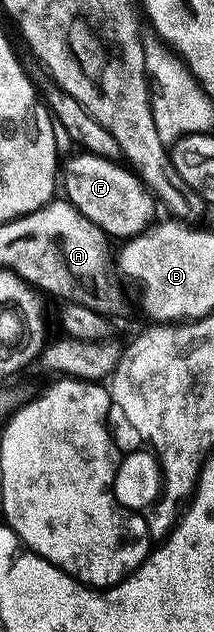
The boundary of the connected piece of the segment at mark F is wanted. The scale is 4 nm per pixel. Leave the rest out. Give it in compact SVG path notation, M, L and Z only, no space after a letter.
M78 152L78 155L67 166L65 163L64 182L65 178L65 201L72 203L84 216L88 216L88 220L92 220L92 224L96 224L96 228L100 228L111 239L134 238L137 234L143 234L149 230L155 221L156 199L154 195L142 183L141 178L121 161Z

